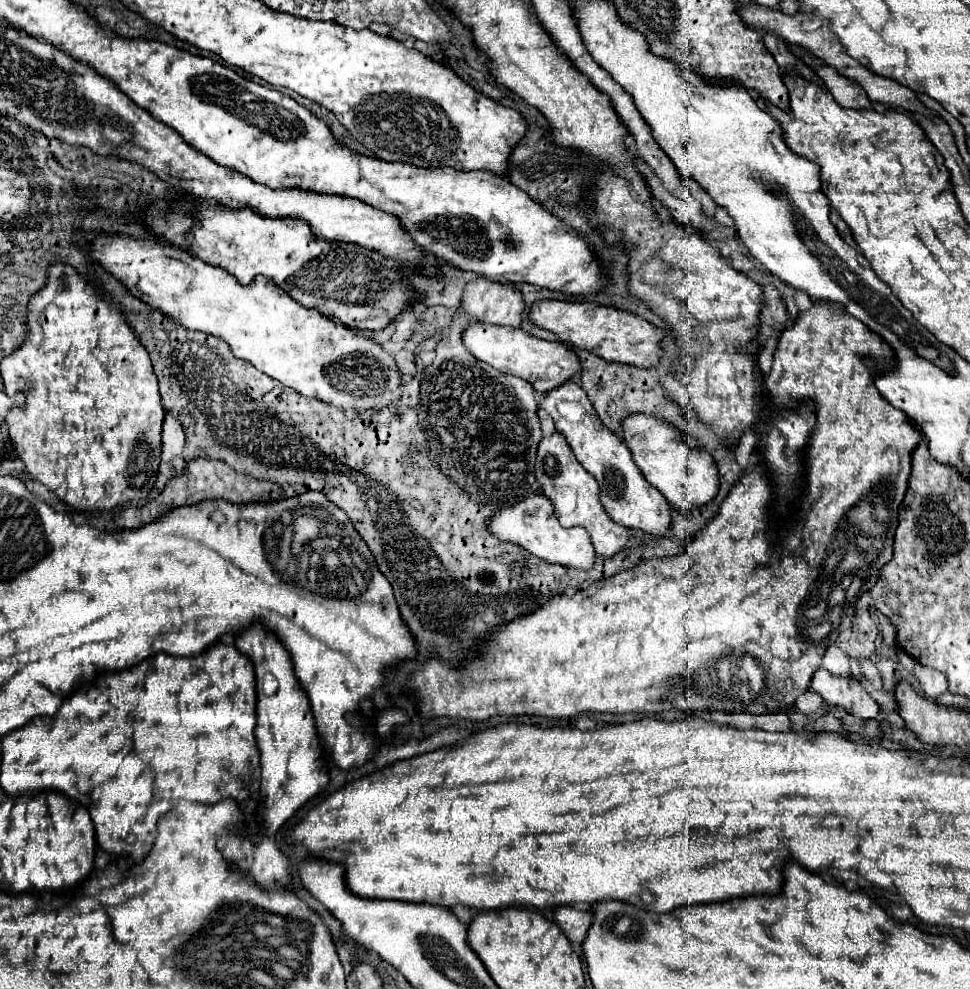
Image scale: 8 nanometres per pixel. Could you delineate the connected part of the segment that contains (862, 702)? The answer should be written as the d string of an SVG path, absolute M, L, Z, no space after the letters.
M819 668L815 672L815 678L811 678L809 688L817 692L825 702L839 706L857 718L869 720L877 718L879 714L877 702L867 694L857 678L841 678L827 672L825 668Z

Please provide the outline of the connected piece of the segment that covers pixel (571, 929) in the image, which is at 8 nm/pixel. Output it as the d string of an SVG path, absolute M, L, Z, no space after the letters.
M559 906L555 910L555 922L561 926L571 942L581 944L587 930L593 924L593 910L577 910L573 906Z

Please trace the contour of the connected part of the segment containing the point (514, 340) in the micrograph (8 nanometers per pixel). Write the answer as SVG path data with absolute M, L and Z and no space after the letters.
M483 322L471 324L463 334L467 350L481 362L487 362L489 366L497 368L499 372L507 372L513 376L519 376L535 386L537 392L547 394L561 384L573 380L579 380L581 374L581 362L577 354L563 342L549 342L535 336L525 334L523 330L513 330L505 326L491 326Z

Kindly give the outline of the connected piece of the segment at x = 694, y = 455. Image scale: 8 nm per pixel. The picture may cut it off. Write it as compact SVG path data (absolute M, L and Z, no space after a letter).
M633 414L627 418L627 422L623 422L621 440L629 448L633 462L645 480L657 488L675 510L687 514L715 498L719 490L719 476L713 458L701 446L693 446L681 440L681 432L671 424L647 414Z

